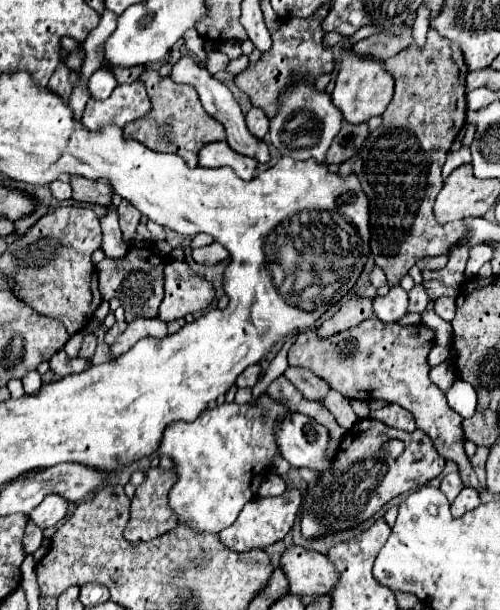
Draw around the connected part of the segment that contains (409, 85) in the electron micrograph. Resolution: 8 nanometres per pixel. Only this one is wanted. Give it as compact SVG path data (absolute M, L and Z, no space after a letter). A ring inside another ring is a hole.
M429 29L427 43L423 49L417 49L411 45L409 49L403 49L399 55L385 61L387 73L391 73L395 81L395 95L389 103L387 111L383 113L383 123L377 131L373 131L367 141L363 143L363 149L349 161L339 165L341 177L357 173L363 193L367 193L369 199L369 225L371 225L371 253L375 259L375 265L381 267L387 275L387 283L391 287L399 285L399 279L423 257L435 257L449 253L457 243L467 243L467 227L441 227L433 217L433 203L435 197L443 185L441 179L441 167L445 163L445 157L465 125L465 77L467 77L467 65L463 61L463 53L457 45L441 37L437 31ZM421 109L425 117L415 117L415 111Z

